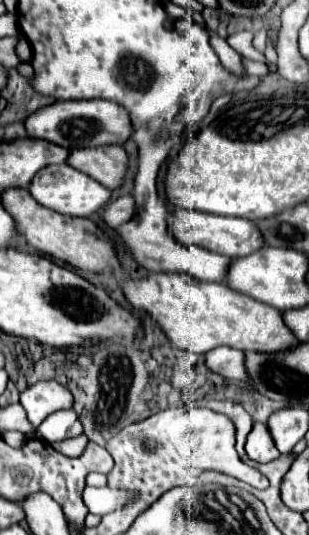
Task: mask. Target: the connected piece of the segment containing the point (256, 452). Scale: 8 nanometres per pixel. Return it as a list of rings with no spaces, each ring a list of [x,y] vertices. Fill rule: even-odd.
[[[256,422],[246,438],[246,446],[244,446],[246,454],[250,460],[254,462],[272,462],[274,458],[280,456],[278,448],[274,446],[274,440],[266,428],[266,424]]]

